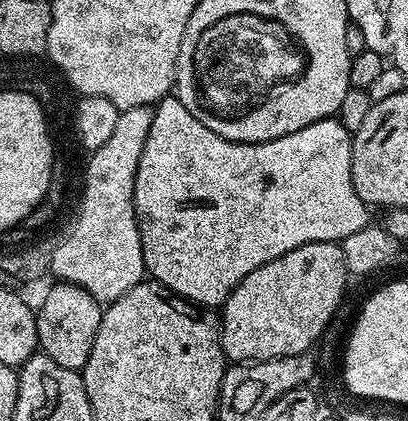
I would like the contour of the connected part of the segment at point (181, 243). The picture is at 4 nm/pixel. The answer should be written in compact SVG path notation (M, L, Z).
M176 95L161 98L153 110L151 127L147 131L147 143L143 143L143 151L139 155L139 167L135 175L135 191L133 192L133 206L135 207L137 226L139 227L139 235L141 236L143 263L145 264L146 274L152 280L158 281L163 287L170 289L173 293L178 293L186 301L191 301L193 304L202 307L220 307L225 304L226 299L231 295L231 291L235 291L235 287L239 283L243 283L243 279L247 279L247 275L251 275L251 271L263 267L263 263L267 263L271 259L279 259L283 255L287 255L287 251L295 251L295 247L303 247L307 243L315 243L316 241L336 241L339 243L351 231L351 224L349 225L349 197L351 201L351 186L349 184L350 152L351 133L345 130L337 119L311 123L311 127L303 127L303 131L291 131L291 135L283 135L279 139L271 139L263 143L243 143L242 141L228 141L227 139L223 139L223 135L215 135L215 131L211 131L211 127L203 127L203 123L199 123L199 119L195 119L195 115L191 115L191 111L187 111L187 107L183 107L183 103Z

